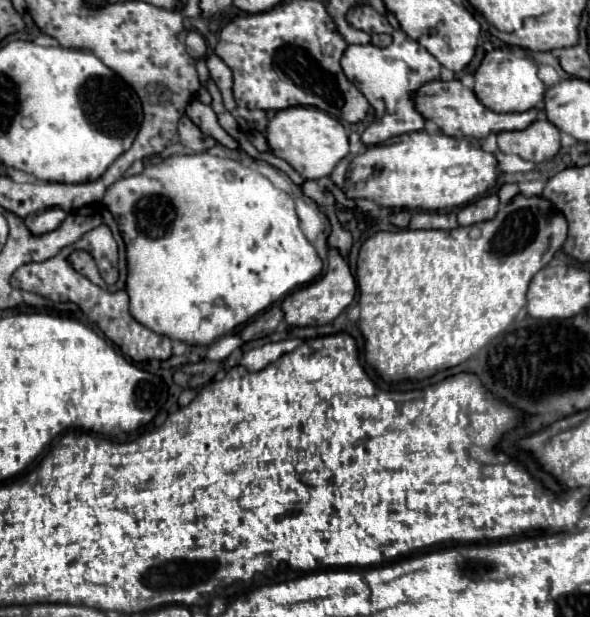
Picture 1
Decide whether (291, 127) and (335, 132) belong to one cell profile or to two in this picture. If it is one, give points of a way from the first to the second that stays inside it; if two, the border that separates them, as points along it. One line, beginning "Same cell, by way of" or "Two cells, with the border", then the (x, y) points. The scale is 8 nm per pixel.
Same cell, by way of (310, 125)

